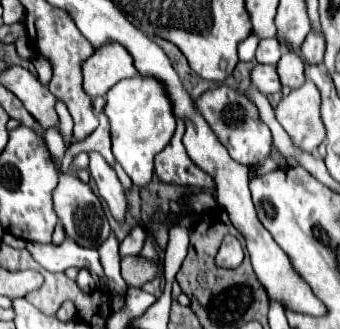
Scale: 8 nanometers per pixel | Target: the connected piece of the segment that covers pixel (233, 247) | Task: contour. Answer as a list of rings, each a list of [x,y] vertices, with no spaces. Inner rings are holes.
[[[225,236],[215,256],[215,264],[219,264],[219,268],[237,268],[241,262],[243,262],[243,248],[239,240],[235,236]]]

